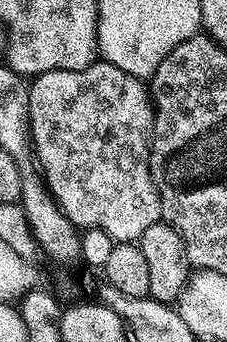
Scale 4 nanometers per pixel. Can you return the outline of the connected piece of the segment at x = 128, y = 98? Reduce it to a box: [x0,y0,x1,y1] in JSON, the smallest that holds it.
[28,60,161,243]

